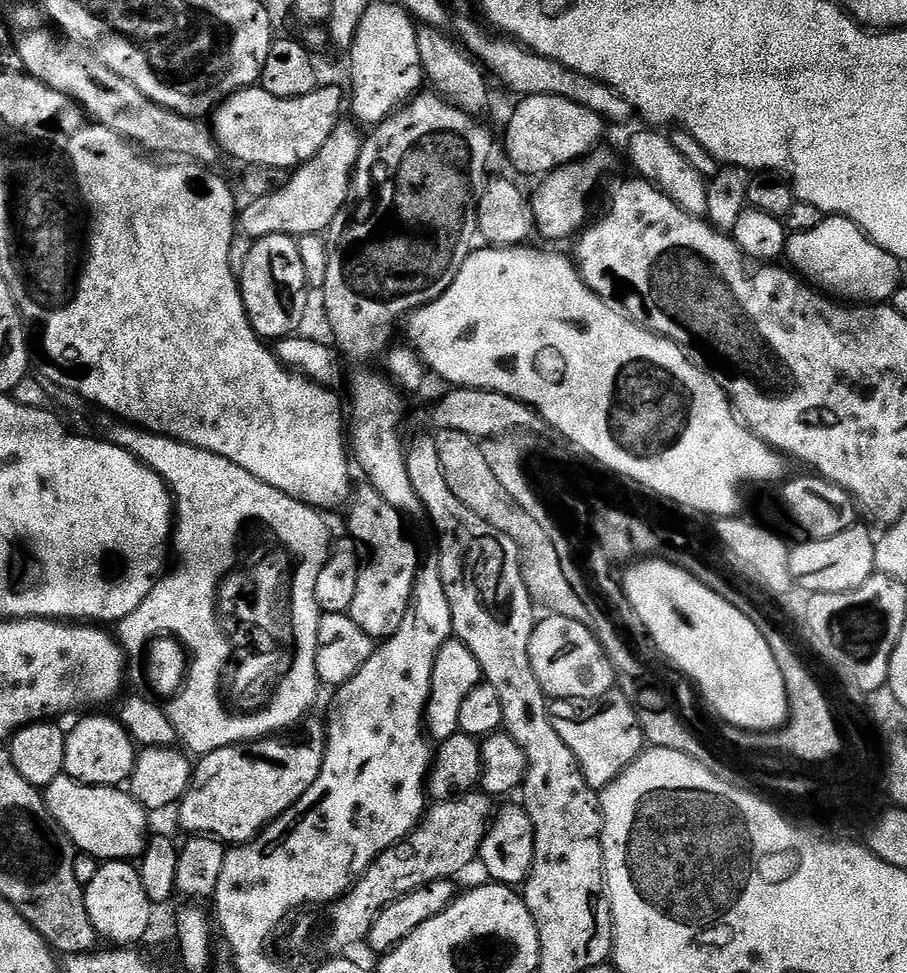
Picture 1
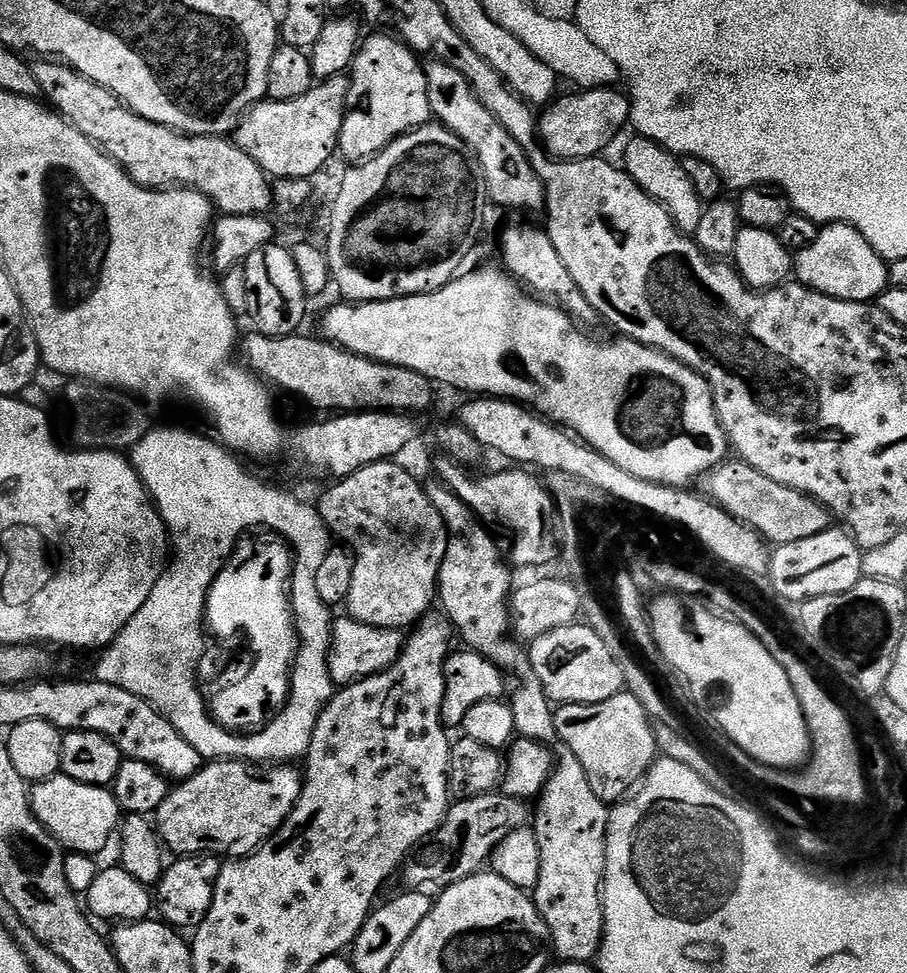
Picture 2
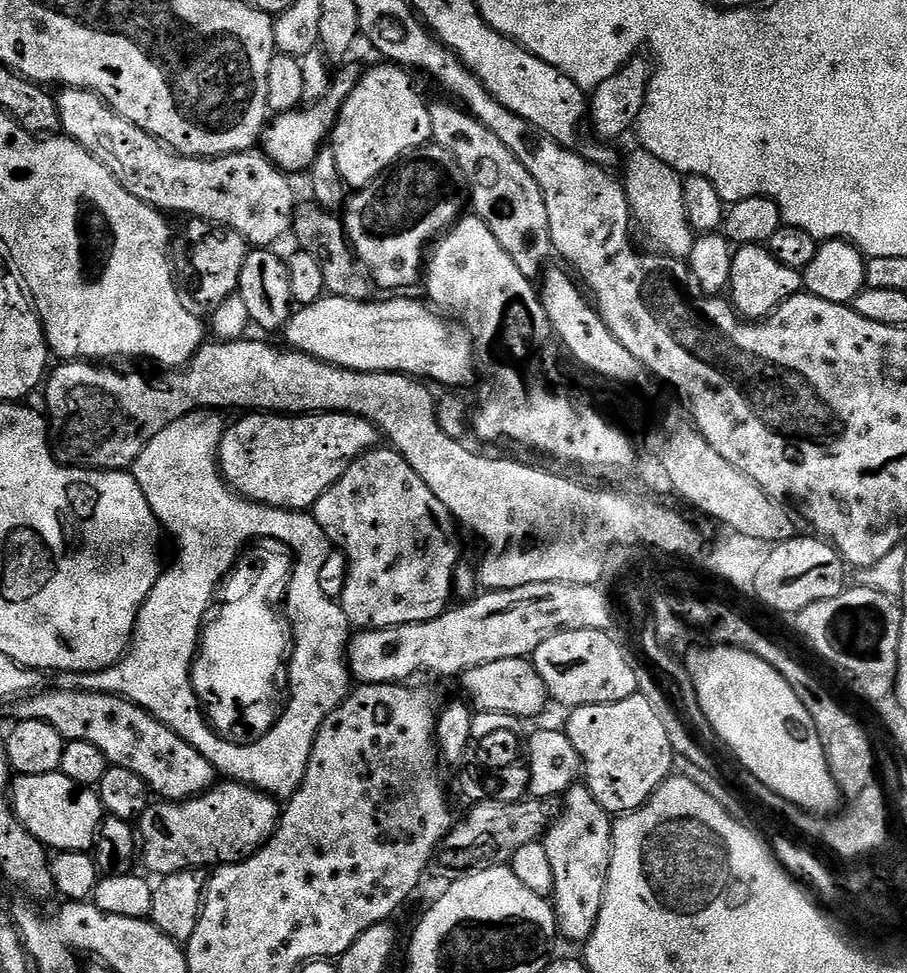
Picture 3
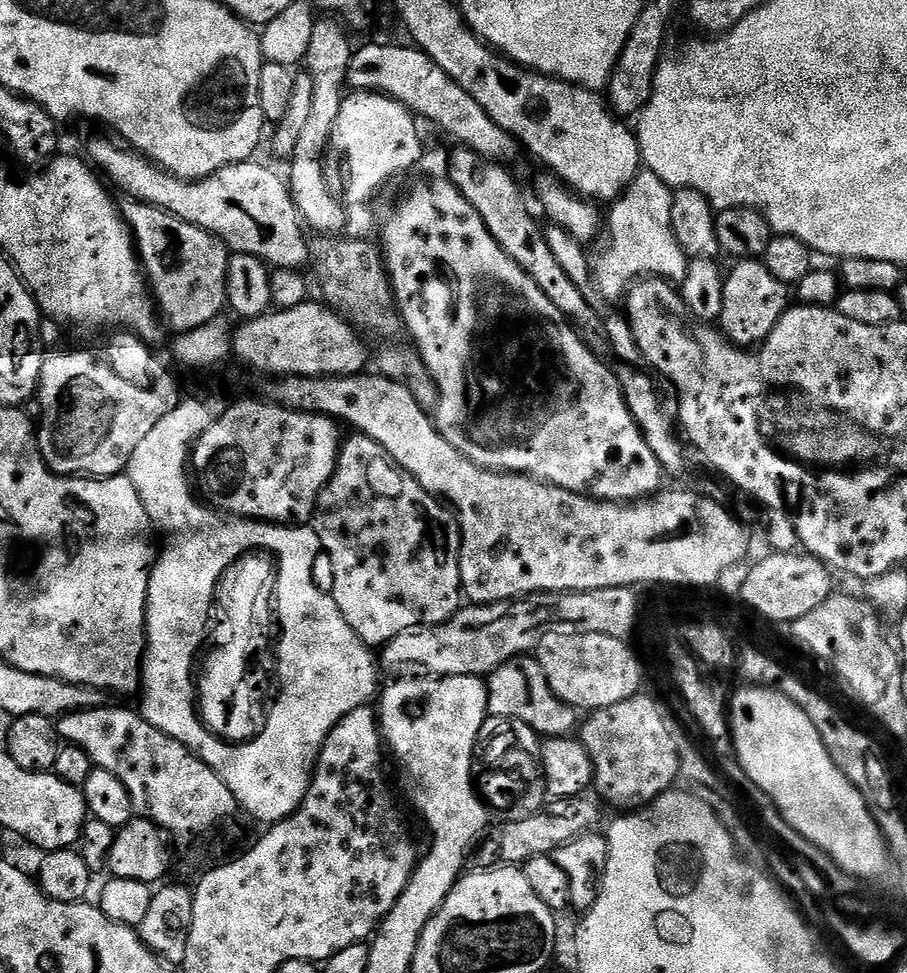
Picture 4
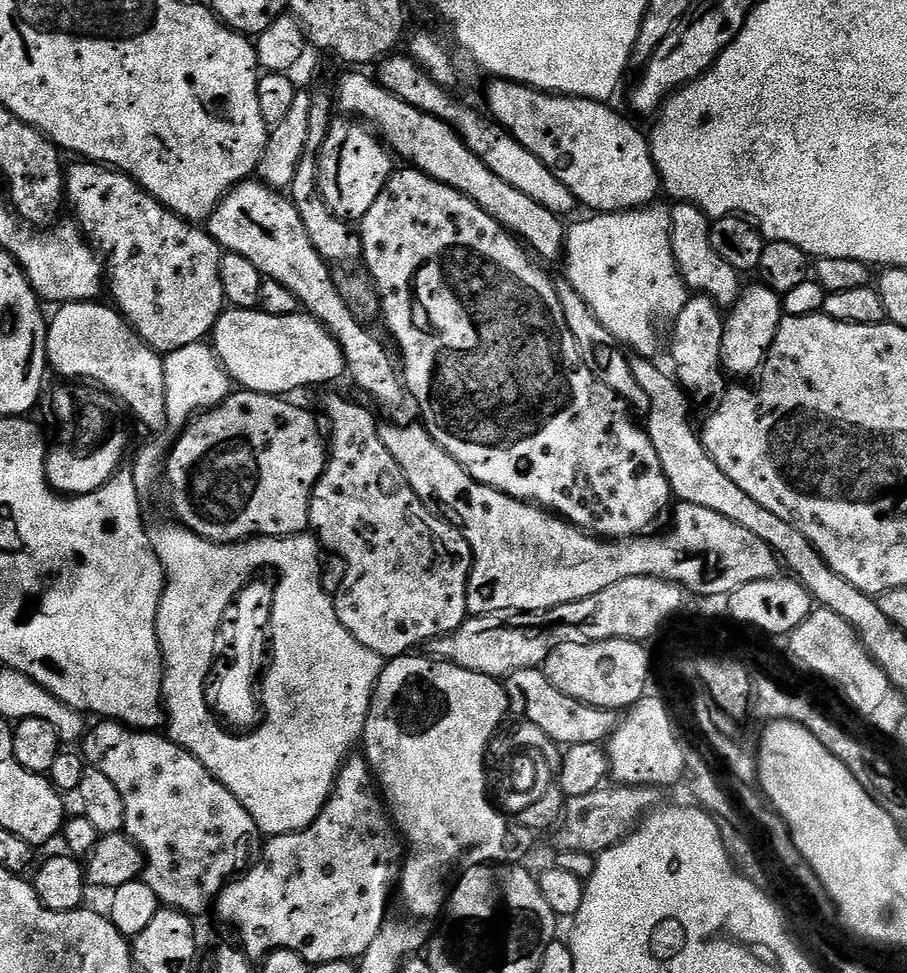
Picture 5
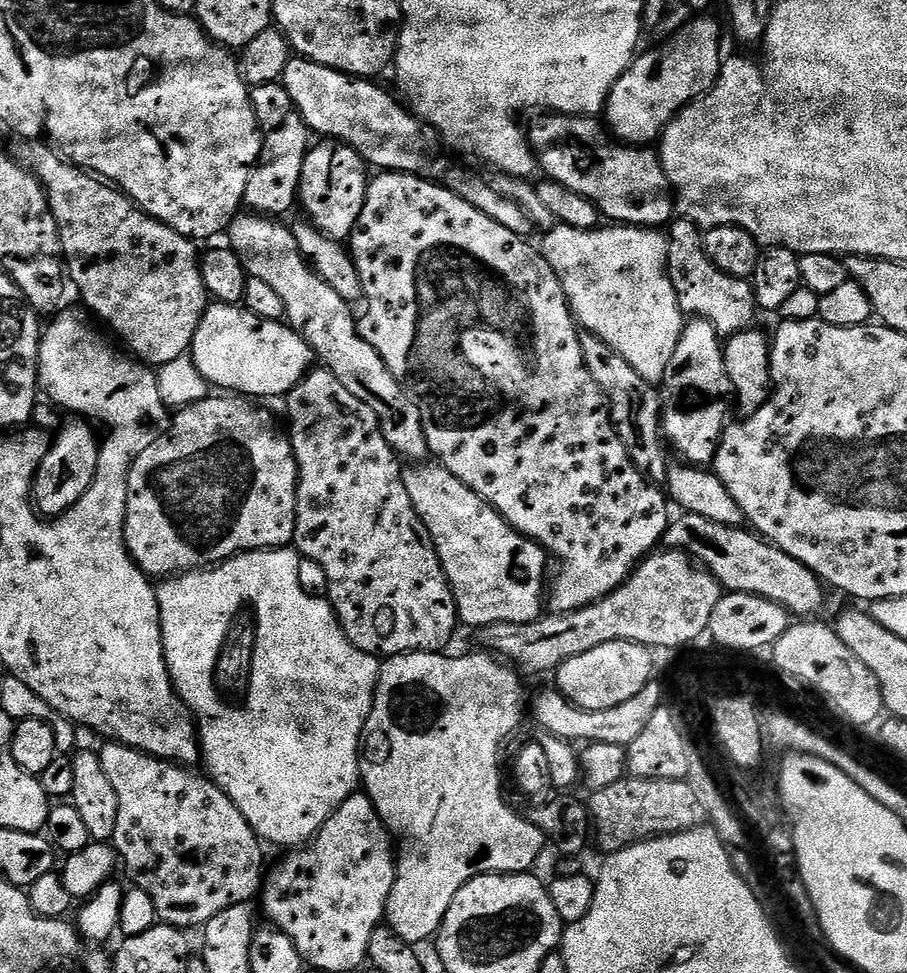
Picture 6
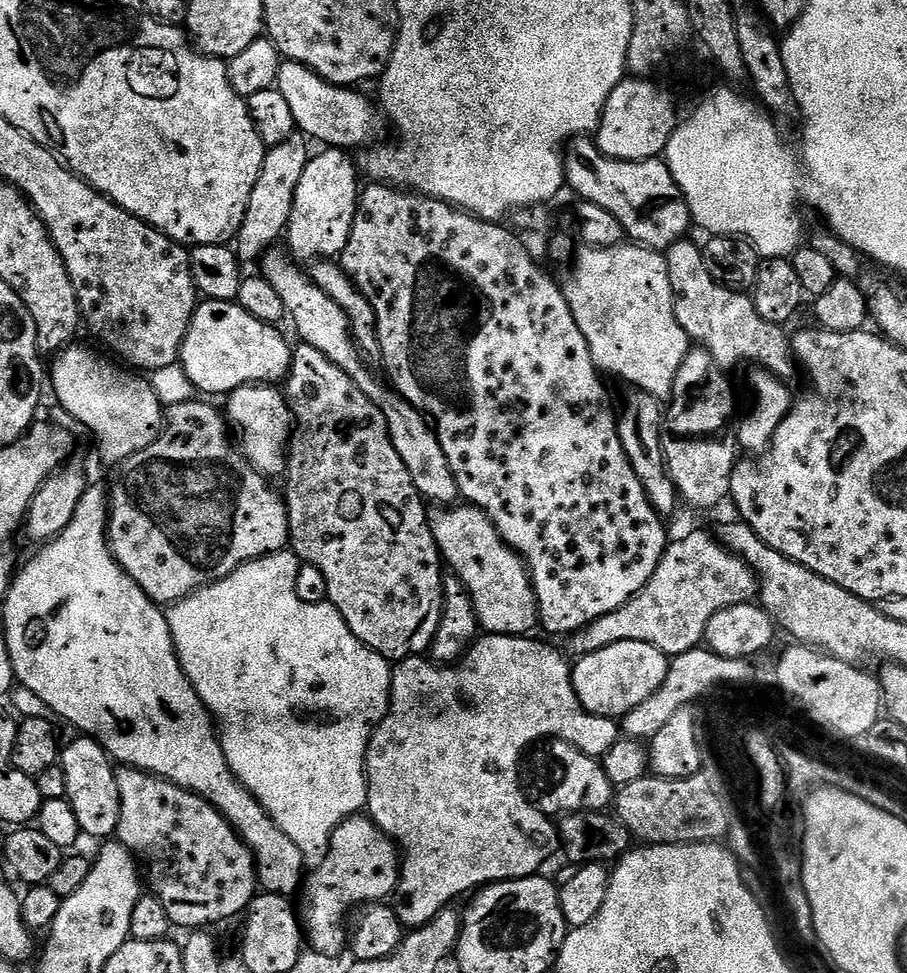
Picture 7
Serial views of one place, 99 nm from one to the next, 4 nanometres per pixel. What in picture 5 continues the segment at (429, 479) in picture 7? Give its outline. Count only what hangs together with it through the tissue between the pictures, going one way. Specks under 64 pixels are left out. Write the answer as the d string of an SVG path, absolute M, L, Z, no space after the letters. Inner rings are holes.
M259 182L237 184L235 188L231 188L224 195L219 206L208 217L206 231L209 236L216 239L216 243L220 245L225 253L233 252L242 258L246 258L246 262L254 262L254 266L260 271L261 277L274 282L282 282L282 286L286 286L286 290L290 290L290 294L294 294L294 298L300 301L301 309L307 315L319 320L325 330L338 342L338 346L344 355L347 375L349 377L352 375L353 382L366 395L373 396L380 403L380 408L388 415L387 419L389 421L396 422L403 417L400 415L404 412L406 389L395 361L392 362L389 354L380 345L379 340L367 332L369 329L363 323L357 321L348 306L344 304L342 296L337 290L337 281L334 276L328 273L329 261L324 260L314 248L314 244L310 242L310 237L306 234L306 228L302 224L302 218L298 218L298 210L292 205L292 201L287 195Z

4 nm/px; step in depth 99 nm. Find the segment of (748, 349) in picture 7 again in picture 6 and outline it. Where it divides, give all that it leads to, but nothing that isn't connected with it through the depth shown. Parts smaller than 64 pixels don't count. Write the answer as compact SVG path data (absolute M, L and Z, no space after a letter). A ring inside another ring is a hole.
M673 219L666 235L668 277L685 317L710 322L710 326L714 326L714 330L722 338L749 331L755 325L752 323L756 320L756 312L758 313L756 292L751 283L726 274L710 260L704 249L704 232L692 220Z

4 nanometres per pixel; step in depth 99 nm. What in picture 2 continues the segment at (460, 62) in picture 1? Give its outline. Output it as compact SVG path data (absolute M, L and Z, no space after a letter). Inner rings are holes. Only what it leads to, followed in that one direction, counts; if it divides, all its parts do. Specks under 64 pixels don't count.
M434 59L424 64L424 73L432 115L451 132L458 134L458 138L462 138L472 151L487 199L504 208L521 208L524 212L536 212L540 208L541 211L545 207L544 187L534 166L528 161L528 155L518 142L514 142L514 138L510 138L506 126L502 126L502 122L498 122L498 118L494 118L482 102L478 102L478 94L474 94L465 76L458 74L454 66Z

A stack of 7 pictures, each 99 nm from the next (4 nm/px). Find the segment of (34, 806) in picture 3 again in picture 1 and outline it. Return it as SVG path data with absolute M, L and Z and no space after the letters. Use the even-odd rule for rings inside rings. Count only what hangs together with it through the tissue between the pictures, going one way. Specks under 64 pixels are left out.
M59 776L43 789L44 801L50 814L60 823L60 829L85 856L95 856L97 861L131 861L144 851L150 839L148 819L150 813L123 787L103 788L93 784L79 784L68 776Z

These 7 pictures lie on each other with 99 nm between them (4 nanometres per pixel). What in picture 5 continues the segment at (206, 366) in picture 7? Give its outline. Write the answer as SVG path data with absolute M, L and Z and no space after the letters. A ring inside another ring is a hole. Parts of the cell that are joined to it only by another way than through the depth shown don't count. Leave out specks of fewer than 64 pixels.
M229 307L213 326L210 343L233 381L250 392L283 397L299 388L328 384L346 372L338 342L319 320L307 314L275 316L256 308Z

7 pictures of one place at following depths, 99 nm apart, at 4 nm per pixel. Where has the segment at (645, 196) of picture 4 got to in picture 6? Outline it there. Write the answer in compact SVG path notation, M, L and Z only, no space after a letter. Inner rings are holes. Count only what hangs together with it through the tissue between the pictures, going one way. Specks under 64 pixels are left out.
M559 222L551 226L538 247L558 274L577 325L614 346L646 382L659 385L686 323L668 277L667 235L660 228L630 224L588 230Z

